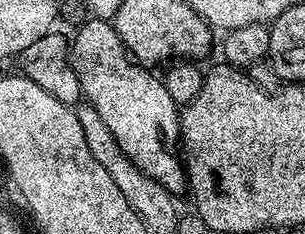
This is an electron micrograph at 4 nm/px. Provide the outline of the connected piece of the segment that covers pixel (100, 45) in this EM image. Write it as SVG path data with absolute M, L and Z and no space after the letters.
M88 18L85 21L85 24L77 30L76 37L73 35L70 40L72 69L74 74L78 74L83 99L92 104L115 141L118 142L118 146L138 170L160 183L171 194L178 194L180 191L183 193L186 188L186 173L180 153L181 109L174 102L174 98L170 98L163 79L157 73L156 76L152 73L155 71L149 70L133 59L109 21L95 18Z

